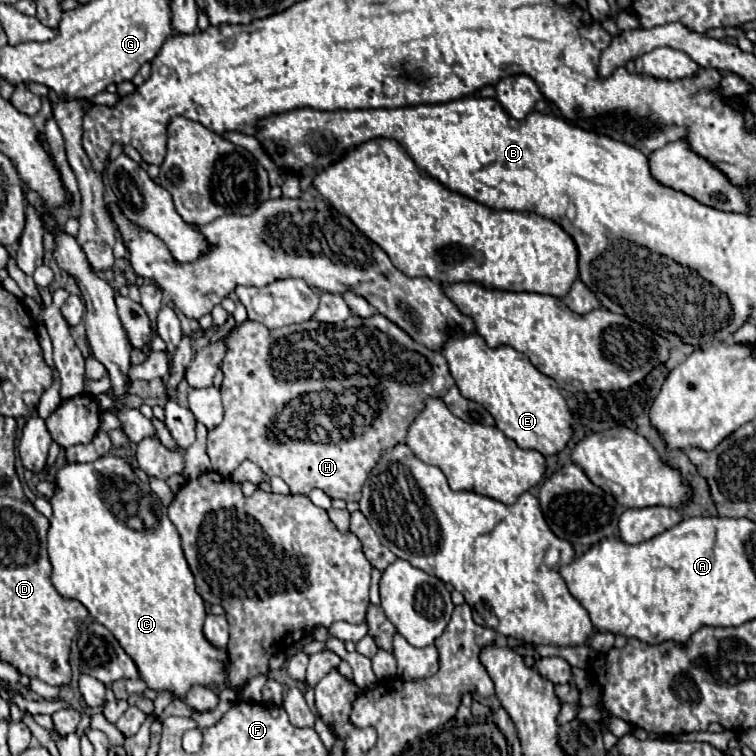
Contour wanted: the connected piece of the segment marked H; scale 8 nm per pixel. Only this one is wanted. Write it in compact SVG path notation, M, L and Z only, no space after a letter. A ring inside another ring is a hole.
M373 314L369 318L361 318L361 316L349 316L343 324L323 324L317 320L307 320L303 324L291 324L291 326L283 326L279 330L269 332L263 324L259 322L251 322L245 320L239 326L235 326L227 336L225 336L225 358L223 358L223 384L221 384L221 396L223 396L223 408L225 408L225 416L223 422L211 430L207 430L207 456L211 458L213 470L219 472L221 476L231 476L231 472L235 468L239 468L239 464L243 460L251 460L255 462L267 476L279 476L283 478L289 488L291 494L307 494L313 488L323 490L329 498L341 498L345 502L349 500L359 500L361 496L361 486L367 480L367 472L371 472L371 468L375 466L375 460L379 460L379 456L387 450L393 448L397 442L405 442L407 438L407 430L413 424L413 420L423 412L427 398L443 398L447 394L447 390L455 384L447 360L441 352L433 352L421 344L417 344L415 340L411 340L399 326L395 326L391 320L387 320L381 314ZM433 380L439 380L439 390L433 388Z

